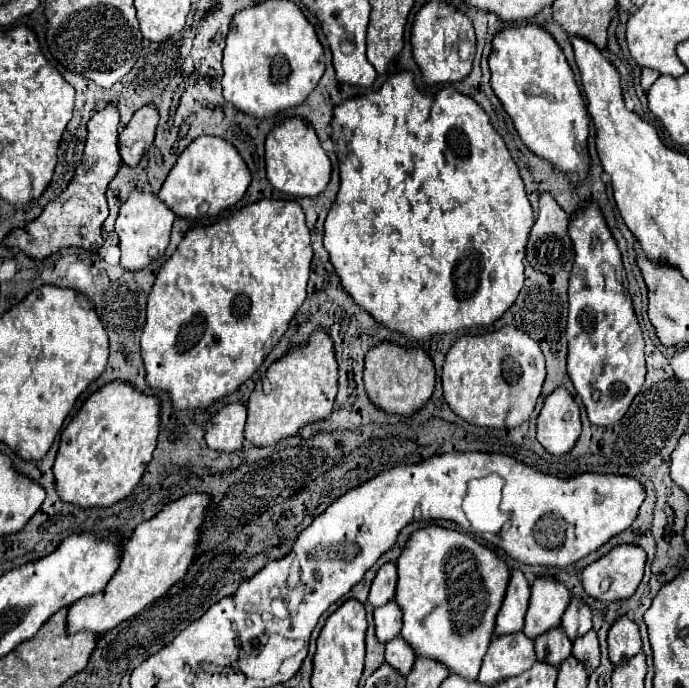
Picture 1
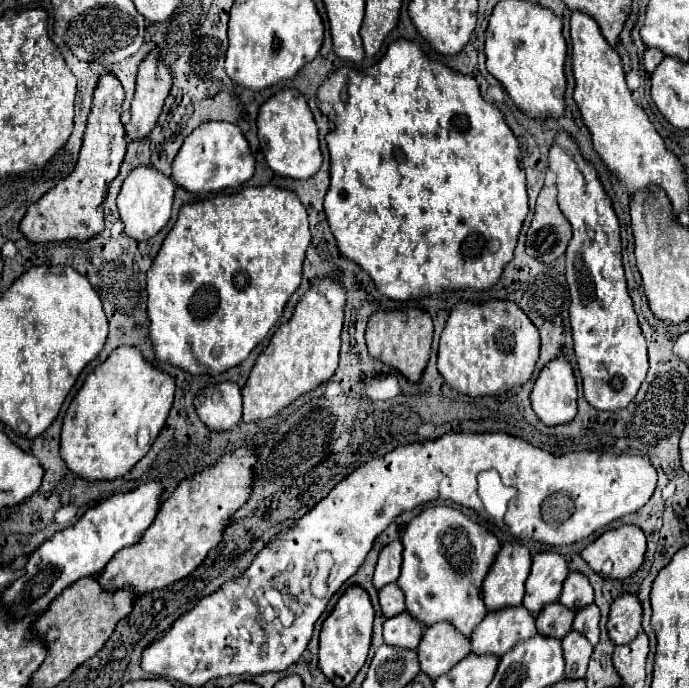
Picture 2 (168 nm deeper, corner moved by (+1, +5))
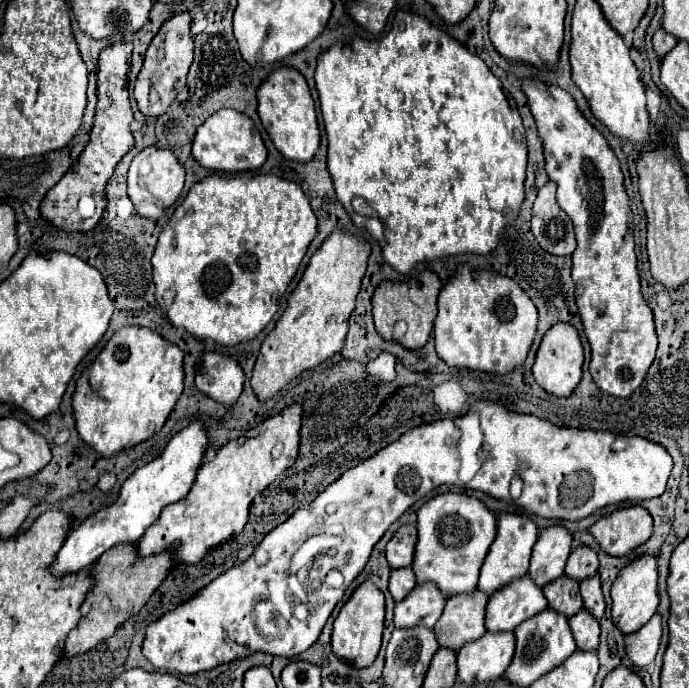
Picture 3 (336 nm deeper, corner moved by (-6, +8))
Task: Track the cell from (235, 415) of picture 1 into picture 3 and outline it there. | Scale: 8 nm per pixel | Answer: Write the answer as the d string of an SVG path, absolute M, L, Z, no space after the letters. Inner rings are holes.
M207 352L203 356L201 368L195 376L199 392L223 406L237 404L243 392L243 382L245 374L241 366L233 358L215 352Z

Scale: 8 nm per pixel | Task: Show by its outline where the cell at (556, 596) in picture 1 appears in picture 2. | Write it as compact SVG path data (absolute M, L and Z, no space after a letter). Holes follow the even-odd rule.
M542 551L532 557L532 569L526 581L526 595L522 605L538 615L538 611L558 601L562 583L568 577L568 565L566 559L554 551Z

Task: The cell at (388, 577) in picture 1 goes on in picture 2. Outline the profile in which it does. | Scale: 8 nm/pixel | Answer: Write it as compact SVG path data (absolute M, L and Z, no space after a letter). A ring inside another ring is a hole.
M392 541L392 543L384 545L380 551L380 557L378 557L376 573L374 573L376 589L380 589L388 583L394 583L400 575L400 565L402 565L402 543Z

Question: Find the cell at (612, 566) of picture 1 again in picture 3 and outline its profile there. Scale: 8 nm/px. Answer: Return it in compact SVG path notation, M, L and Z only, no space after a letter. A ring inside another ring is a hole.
M643 506L611 512L591 526L597 544L609 556L627 556L653 534L653 518Z

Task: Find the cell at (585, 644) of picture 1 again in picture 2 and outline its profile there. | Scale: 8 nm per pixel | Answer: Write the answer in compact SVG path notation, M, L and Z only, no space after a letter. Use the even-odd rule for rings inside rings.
M592 603L592 605L584 607L580 613L576 613L576 619L574 619L572 629L578 631L578 633L582 633L592 645L596 645L598 643L598 637L600 637L598 621L600 621L600 609Z

